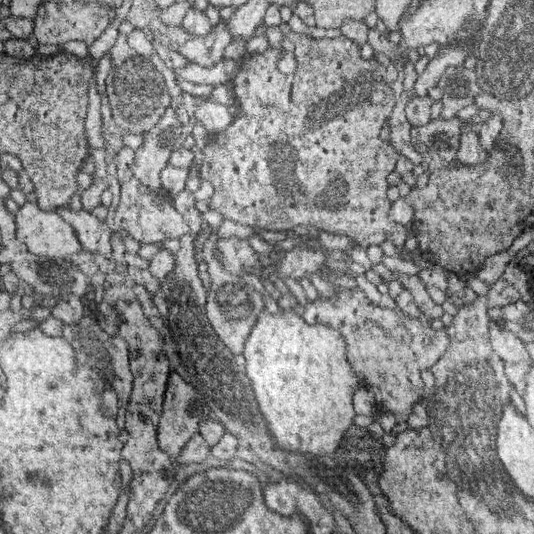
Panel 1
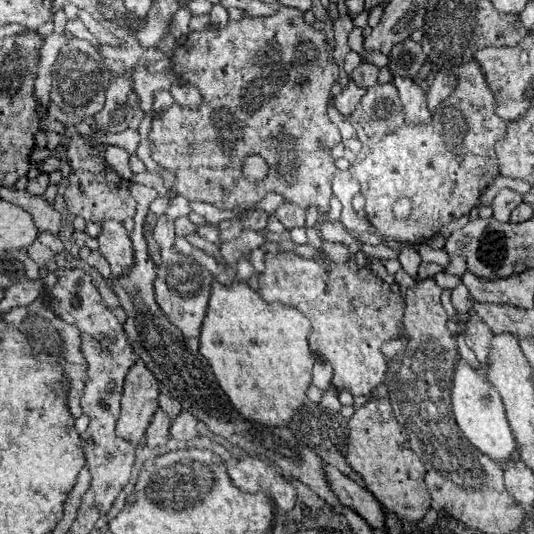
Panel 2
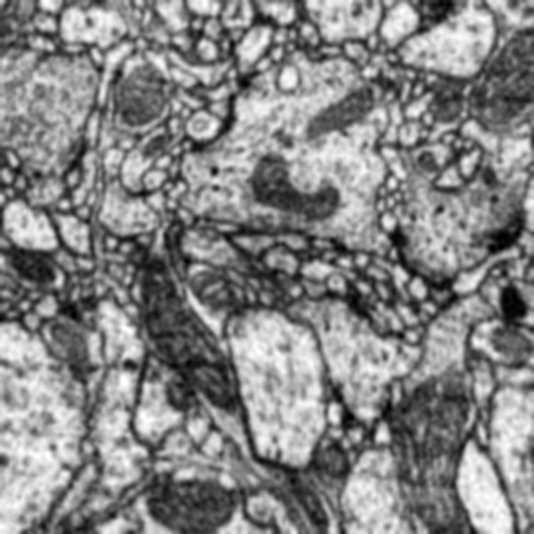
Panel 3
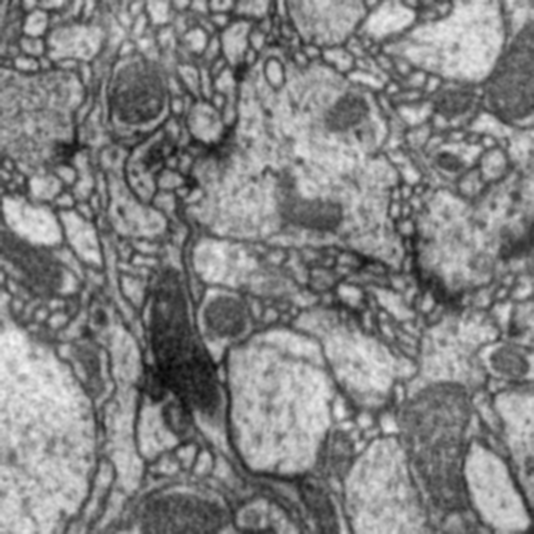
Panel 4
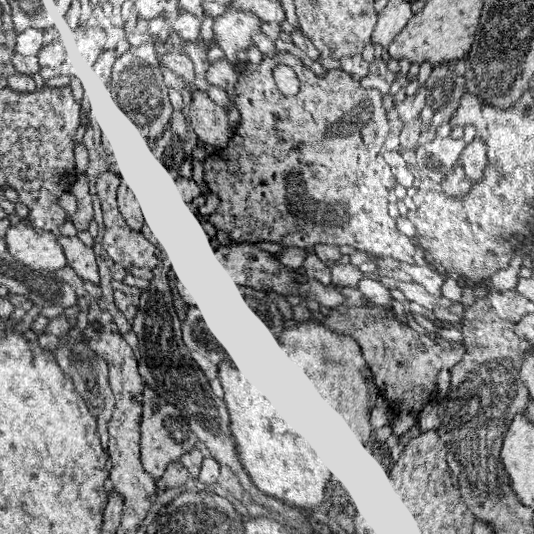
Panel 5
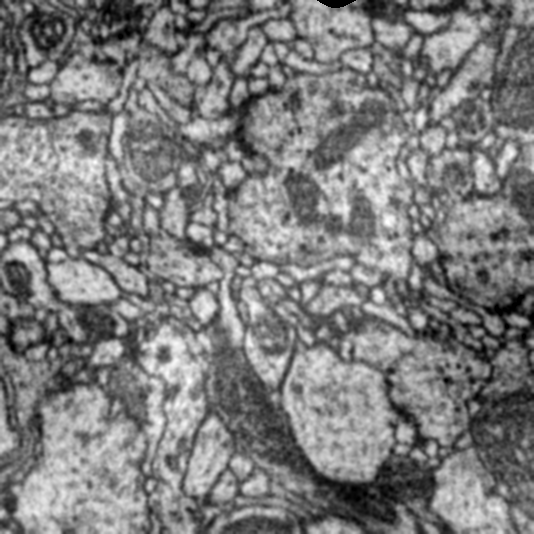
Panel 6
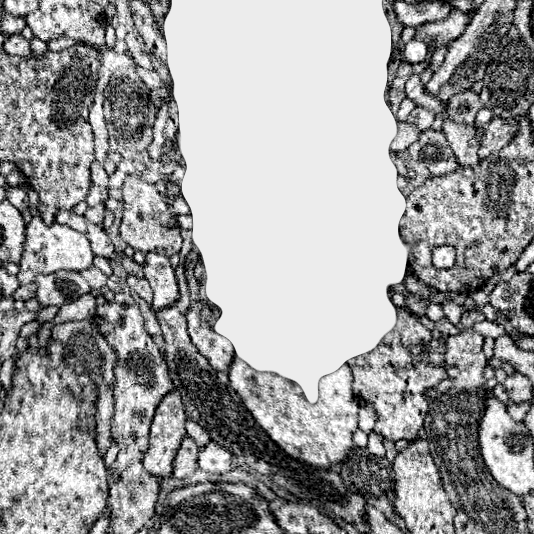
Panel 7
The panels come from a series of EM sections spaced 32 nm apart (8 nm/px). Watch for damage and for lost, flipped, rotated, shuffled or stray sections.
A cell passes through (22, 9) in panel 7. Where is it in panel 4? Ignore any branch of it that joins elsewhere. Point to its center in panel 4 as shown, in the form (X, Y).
(36, 26)

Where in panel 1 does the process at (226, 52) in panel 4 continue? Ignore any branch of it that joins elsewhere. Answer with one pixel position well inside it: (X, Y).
(243, 25)

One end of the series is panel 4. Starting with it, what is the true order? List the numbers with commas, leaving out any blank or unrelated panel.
4, 5, 3, 1, 6, 2, 7

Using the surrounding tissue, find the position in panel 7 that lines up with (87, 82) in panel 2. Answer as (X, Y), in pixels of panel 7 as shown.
(136, 112)

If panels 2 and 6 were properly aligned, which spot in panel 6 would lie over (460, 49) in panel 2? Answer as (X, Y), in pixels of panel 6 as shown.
(531, 109)

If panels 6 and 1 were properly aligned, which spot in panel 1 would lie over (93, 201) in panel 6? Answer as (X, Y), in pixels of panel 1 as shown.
(72, 151)

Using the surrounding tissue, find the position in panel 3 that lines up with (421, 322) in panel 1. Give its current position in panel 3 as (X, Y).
(398, 331)

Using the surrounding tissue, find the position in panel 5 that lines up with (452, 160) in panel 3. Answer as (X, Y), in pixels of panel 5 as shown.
(455, 155)

